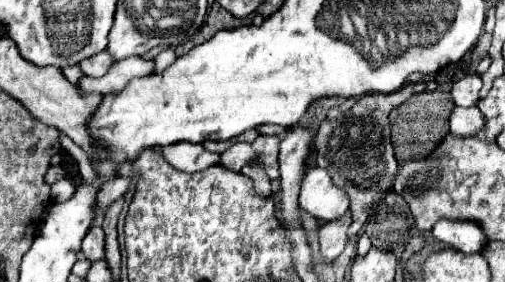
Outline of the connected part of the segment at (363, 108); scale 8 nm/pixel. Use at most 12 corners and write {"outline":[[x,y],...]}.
{"outline":[[424,82],[366,94],[316,134],[316,166],[350,198],[350,236],[398,170],[388,114]]}

